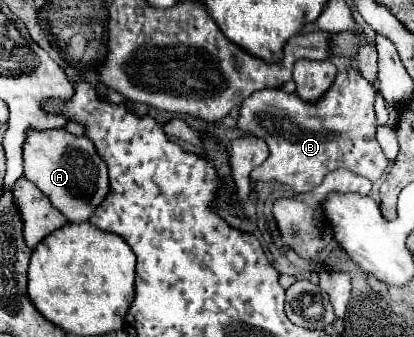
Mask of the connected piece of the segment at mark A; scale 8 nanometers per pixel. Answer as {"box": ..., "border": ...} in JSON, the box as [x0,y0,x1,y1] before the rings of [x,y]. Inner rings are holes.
{"box":[24,129,108,223],"border":[[[28,129],[24,147],[24,177],[32,181],[70,223],[84,223],[108,195],[108,171],[88,137],[74,137],[64,129]]]}

